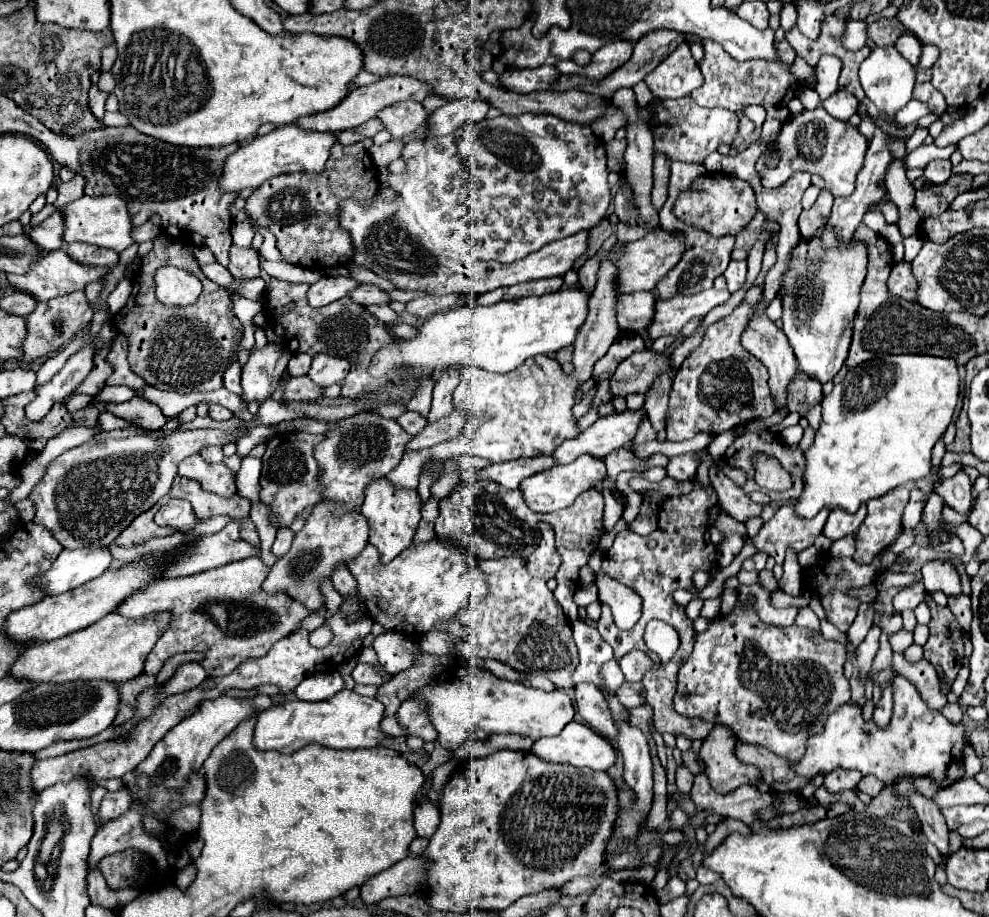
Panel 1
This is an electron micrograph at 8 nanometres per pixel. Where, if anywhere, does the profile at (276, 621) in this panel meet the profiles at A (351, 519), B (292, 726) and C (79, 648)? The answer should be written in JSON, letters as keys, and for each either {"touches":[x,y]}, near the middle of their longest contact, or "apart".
{"A":{"touches":[284,591]},"B":"apart","C":{"touches":[145,617]}}

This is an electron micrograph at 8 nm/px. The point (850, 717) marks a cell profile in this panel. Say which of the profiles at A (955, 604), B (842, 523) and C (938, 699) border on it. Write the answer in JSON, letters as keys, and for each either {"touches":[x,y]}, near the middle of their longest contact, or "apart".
{"A":"apart","B":"apart","C":{"touches":[918,691]}}

